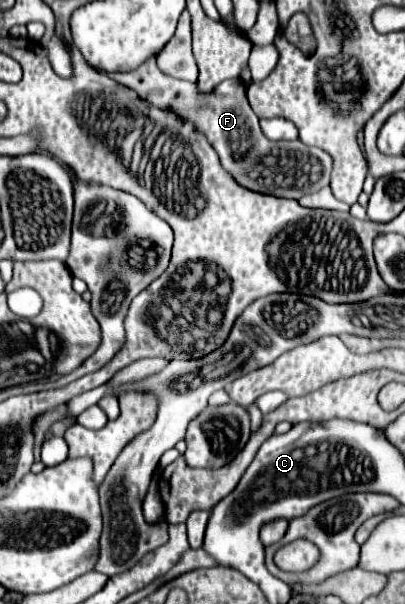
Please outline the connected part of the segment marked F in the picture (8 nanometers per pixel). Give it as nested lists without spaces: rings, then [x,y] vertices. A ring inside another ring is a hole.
[[[241,78],[225,80],[209,94],[197,92],[195,84],[183,80],[177,80],[175,86],[177,88],[173,90],[169,88],[163,90],[163,108],[173,108],[183,120],[193,120],[195,126],[207,136],[207,140],[217,150],[223,168],[229,170],[229,174],[241,186],[261,194],[273,194],[279,198],[295,200],[299,198],[299,204],[305,208],[327,208],[349,212],[349,204],[337,200],[331,188],[327,186],[331,174],[331,156],[319,148],[305,146],[301,140],[293,142],[267,140],[259,128],[259,118],[255,116],[247,102],[245,82]]]

